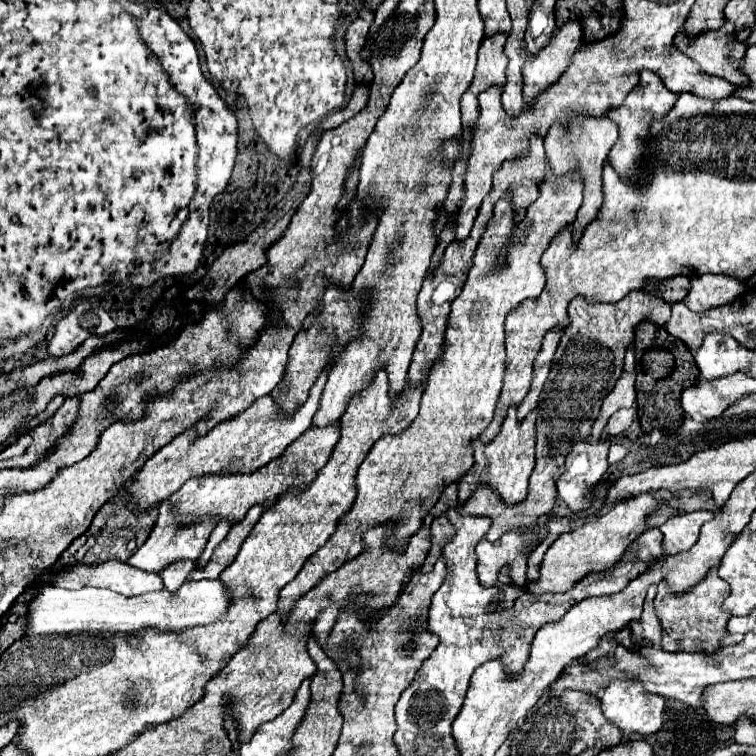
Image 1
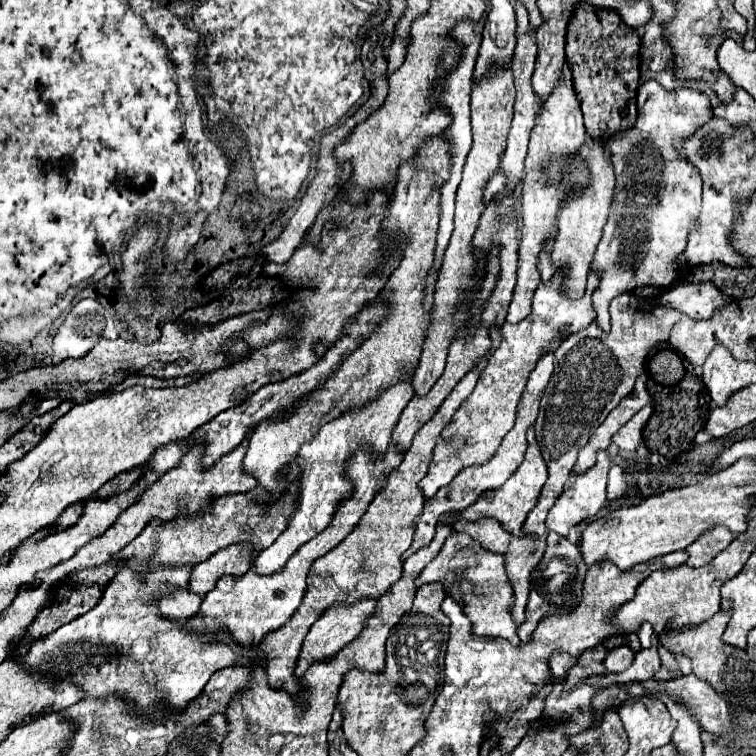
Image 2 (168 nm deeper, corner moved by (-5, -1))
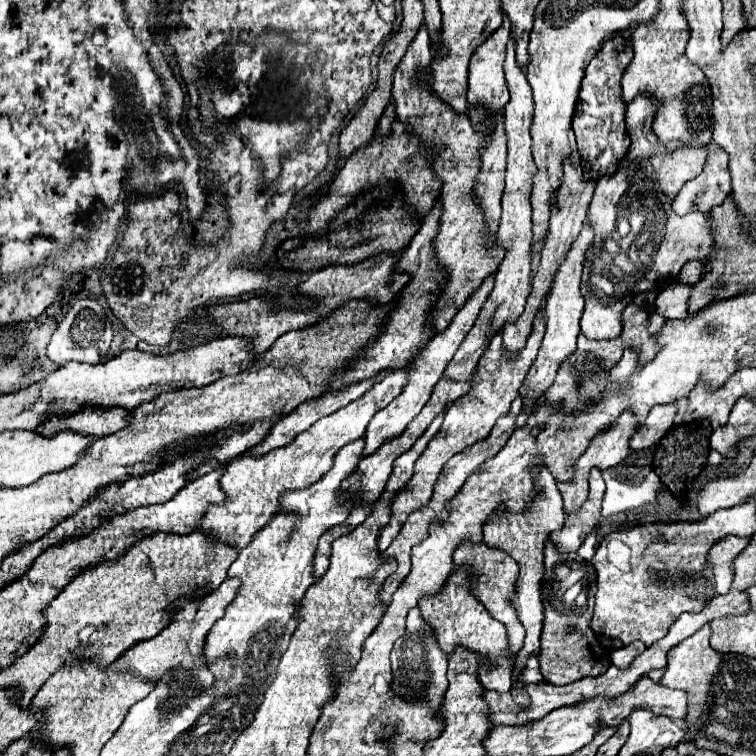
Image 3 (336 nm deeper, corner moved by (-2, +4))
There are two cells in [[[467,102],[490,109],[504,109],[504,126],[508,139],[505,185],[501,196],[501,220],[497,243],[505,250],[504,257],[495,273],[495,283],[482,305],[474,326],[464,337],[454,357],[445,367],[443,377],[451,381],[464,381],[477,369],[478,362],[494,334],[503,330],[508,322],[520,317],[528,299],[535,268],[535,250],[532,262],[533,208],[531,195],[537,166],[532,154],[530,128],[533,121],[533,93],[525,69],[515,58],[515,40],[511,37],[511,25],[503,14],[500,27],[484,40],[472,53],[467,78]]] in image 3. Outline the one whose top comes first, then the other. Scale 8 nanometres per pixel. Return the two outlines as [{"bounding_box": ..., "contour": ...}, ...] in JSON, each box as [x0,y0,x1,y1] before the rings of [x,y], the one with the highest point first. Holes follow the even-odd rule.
[{"bounding_box":[467,14,511,109],"contour":[[[503,14],[500,27],[484,40],[483,44],[472,53],[467,78],[467,102],[490,109],[500,109],[508,103],[509,88],[507,86],[504,61],[508,39],[511,37],[511,25],[506,14]]]},{"bounding_box":[443,37,537,381],"contour":[[[510,37],[507,42],[504,71],[510,98],[504,109],[504,126],[508,139],[507,166],[505,170],[505,185],[501,196],[501,220],[497,235],[497,243],[505,250],[504,257],[495,273],[495,283],[482,305],[474,326],[464,337],[454,357],[445,367],[443,377],[451,381],[464,381],[477,369],[478,362],[494,334],[503,330],[508,322],[514,322],[520,317],[528,299],[533,272],[535,268],[535,250],[532,262],[533,241],[533,208],[531,195],[534,187],[537,166],[532,154],[530,128],[533,121],[533,93],[525,69],[518,65],[515,58],[515,40]]]}]

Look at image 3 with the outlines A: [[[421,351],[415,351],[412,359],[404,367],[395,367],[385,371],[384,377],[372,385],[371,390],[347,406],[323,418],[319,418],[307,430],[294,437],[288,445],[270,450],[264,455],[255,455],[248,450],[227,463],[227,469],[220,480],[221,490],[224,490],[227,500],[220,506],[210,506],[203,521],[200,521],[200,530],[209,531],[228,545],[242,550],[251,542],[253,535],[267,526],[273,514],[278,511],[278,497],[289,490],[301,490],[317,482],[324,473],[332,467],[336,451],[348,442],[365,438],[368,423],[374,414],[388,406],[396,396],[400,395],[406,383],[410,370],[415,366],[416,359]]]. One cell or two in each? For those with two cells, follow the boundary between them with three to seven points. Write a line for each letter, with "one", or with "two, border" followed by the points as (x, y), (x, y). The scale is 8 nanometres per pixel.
A: one

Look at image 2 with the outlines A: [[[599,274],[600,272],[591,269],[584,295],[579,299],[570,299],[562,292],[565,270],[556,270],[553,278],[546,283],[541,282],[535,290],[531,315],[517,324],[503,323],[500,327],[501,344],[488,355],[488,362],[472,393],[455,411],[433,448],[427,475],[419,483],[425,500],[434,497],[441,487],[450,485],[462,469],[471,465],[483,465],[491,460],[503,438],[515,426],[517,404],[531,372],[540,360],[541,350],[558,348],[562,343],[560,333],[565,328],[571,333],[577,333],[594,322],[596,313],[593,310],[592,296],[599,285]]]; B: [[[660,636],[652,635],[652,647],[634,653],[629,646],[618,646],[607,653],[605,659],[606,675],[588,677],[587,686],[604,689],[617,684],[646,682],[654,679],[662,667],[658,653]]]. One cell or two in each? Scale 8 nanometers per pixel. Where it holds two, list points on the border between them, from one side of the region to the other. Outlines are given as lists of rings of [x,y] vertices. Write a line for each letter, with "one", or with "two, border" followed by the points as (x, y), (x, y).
A: one
B: two, border (636, 653), (632, 662), (624, 670), (620, 672), (607, 672)

